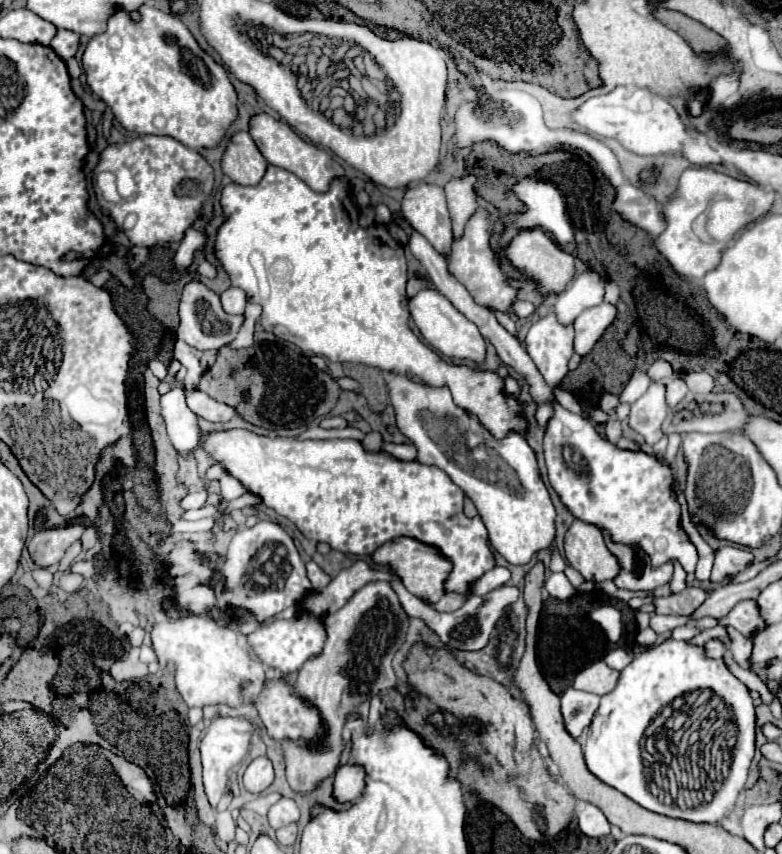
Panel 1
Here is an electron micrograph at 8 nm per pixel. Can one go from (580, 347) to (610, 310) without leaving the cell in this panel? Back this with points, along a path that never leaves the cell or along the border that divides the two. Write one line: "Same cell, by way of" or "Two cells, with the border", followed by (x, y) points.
Same cell, by way of (594, 329)

